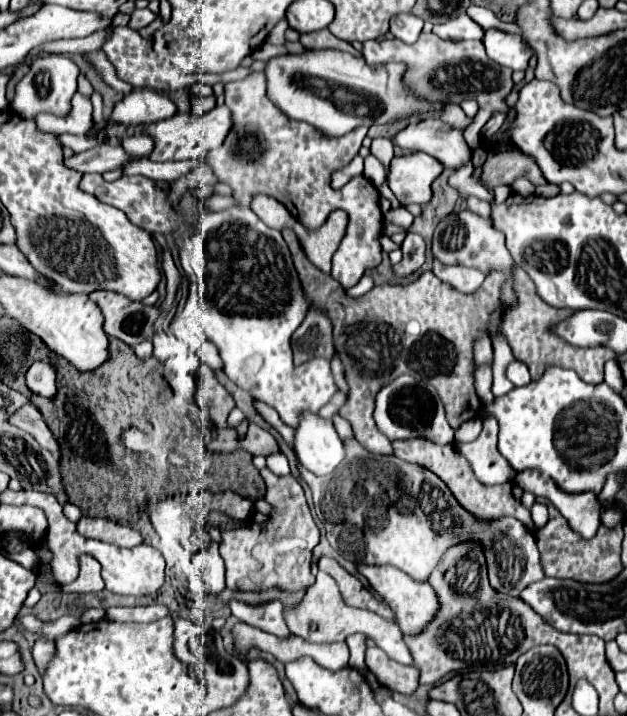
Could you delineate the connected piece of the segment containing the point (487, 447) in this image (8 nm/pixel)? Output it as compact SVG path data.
M487 416L483 420L481 435L471 443L459 443L461 453L469 459L477 479L483 485L497 485L515 479L513 467L509 467L507 459L499 453L499 424L495 417Z

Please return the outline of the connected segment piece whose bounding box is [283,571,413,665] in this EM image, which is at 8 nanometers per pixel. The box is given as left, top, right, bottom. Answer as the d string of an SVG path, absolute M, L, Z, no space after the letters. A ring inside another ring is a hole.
M319 571L316 575L316 581L307 587L303 599L283 611L283 619L289 627L289 631L297 637L309 639L311 643L333 643L333 641L345 641L351 633L363 633L369 639L375 639L375 645L383 649L393 661L401 661L403 665L413 665L413 657L403 641L403 633L397 627L397 621L387 621L371 611L363 609L353 609L343 602L343 598L338 589L335 580L325 572ZM311 623L317 623L317 629L311 629Z

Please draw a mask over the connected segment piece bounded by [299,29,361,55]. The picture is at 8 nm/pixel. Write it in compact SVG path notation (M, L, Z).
M327 29L321 31L313 31L313 33L301 33L299 43L305 49L339 49L339 51L347 51L347 53L355 53L361 55L359 51L355 51L347 41L337 39L333 33L329 33Z

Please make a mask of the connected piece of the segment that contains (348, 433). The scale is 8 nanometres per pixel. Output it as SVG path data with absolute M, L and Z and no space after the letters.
M335 415L333 417L333 425L335 425L335 429L337 429L337 433L339 433L339 437L341 439L347 439L347 437L353 437L353 431L351 431L351 425L343 419L343 417L339 417L339 415Z

